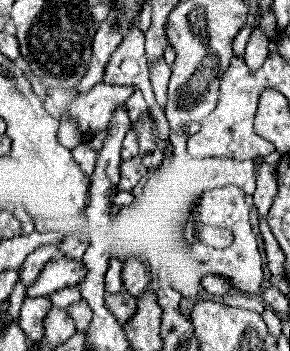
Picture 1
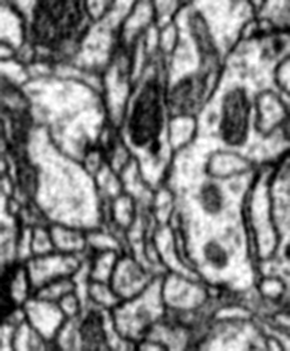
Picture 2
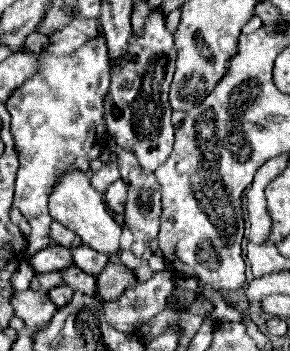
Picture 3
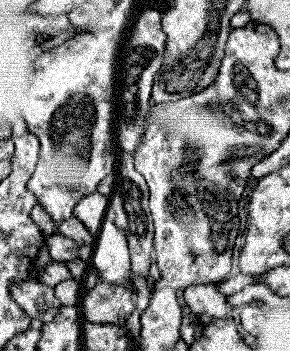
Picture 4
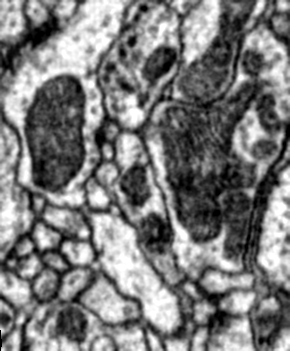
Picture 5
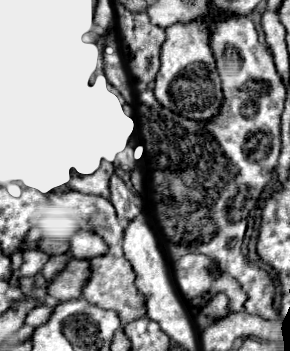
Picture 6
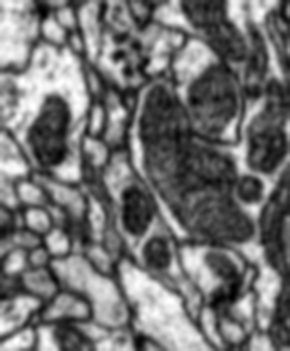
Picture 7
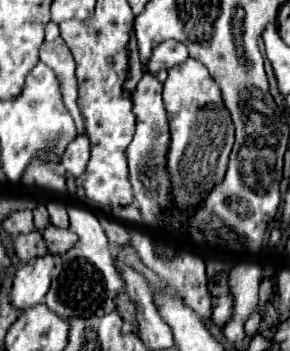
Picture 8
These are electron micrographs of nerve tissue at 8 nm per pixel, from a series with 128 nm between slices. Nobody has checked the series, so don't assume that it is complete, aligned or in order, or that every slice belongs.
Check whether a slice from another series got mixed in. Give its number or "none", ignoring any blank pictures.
none

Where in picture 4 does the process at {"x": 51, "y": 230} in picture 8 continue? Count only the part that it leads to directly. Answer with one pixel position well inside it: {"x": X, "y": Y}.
{"x": 106, "y": 304}

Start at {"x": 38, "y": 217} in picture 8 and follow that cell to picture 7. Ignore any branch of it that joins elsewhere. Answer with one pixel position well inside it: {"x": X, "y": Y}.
{"x": 38, "y": 258}

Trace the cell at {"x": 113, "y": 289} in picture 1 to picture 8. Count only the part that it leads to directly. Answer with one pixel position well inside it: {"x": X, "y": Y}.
{"x": 59, "y": 216}

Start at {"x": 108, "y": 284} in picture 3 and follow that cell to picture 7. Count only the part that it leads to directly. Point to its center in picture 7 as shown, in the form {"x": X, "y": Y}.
{"x": 40, "y": 282}

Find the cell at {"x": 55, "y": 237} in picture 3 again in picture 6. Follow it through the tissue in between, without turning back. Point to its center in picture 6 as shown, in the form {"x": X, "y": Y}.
{"x": 95, "y": 214}

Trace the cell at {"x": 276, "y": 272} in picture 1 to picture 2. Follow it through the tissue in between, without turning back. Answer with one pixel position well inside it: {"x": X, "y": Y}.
{"x": 259, "y": 212}

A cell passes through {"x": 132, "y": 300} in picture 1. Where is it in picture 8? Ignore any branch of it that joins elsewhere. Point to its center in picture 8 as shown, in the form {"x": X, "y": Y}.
{"x": 1, "y": 208}

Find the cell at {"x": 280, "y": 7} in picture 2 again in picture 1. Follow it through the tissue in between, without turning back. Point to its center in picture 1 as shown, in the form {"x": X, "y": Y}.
{"x": 257, "y": 51}

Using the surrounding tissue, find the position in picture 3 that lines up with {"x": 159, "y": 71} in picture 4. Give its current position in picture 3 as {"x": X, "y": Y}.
{"x": 177, "y": 73}

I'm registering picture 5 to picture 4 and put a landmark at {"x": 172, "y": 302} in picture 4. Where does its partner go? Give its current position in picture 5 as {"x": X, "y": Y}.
{"x": 187, "y": 304}

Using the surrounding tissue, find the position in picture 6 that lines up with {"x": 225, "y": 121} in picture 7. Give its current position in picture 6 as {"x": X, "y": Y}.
{"x": 211, "y": 124}

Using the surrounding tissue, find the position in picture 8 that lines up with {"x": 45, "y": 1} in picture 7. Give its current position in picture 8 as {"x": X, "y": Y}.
{"x": 42, "y": 10}

